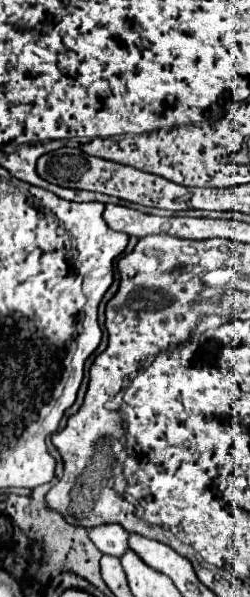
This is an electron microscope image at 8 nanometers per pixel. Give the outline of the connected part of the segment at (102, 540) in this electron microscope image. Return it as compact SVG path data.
M103 523L103 525L89 529L91 543L101 553L111 553L115 557L121 557L121 553L125 553L125 549L129 547L127 537L129 537L129 533L119 523L111 523L111 525Z

